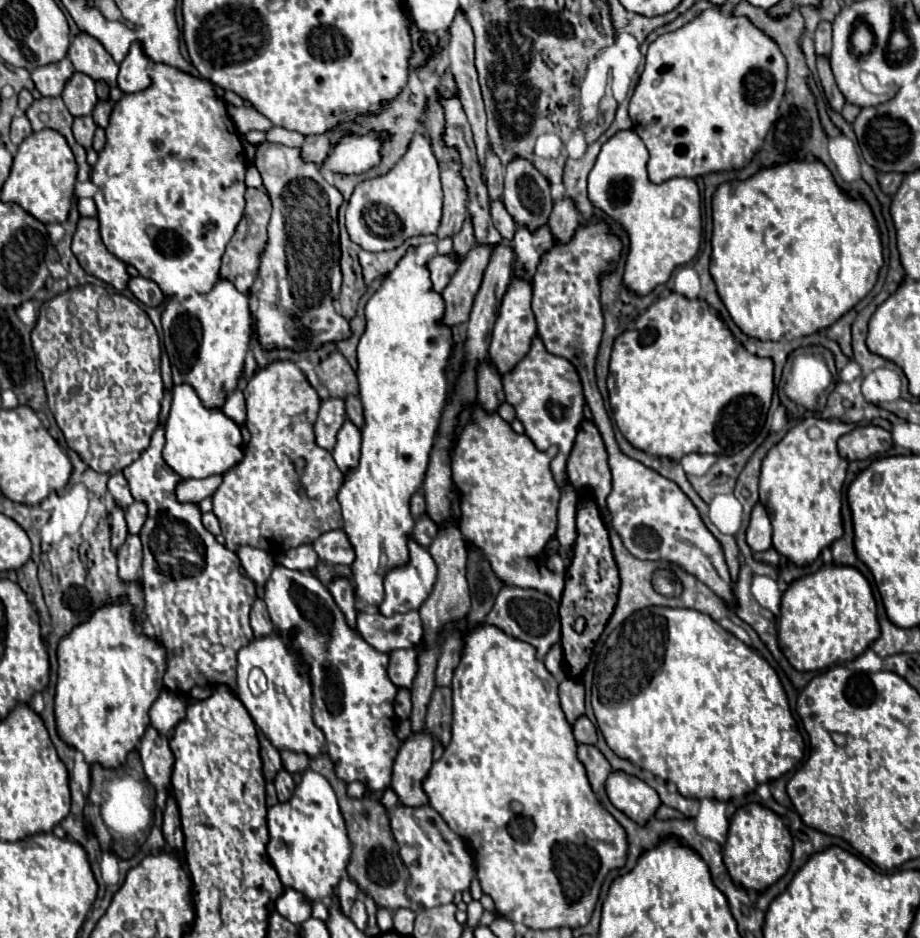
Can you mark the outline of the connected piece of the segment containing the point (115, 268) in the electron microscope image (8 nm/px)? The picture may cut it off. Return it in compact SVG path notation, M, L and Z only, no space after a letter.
M83 216L77 223L77 232L73 236L73 254L85 272L101 278L111 284L115 290L127 288L127 264L115 254L111 254L99 236L99 222L96 217Z

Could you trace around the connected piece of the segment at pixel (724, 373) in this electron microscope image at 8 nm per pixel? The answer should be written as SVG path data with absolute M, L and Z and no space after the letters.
M671 292L667 298L659 298L657 302L653 302L635 322L633 330L625 330L613 346L613 354L611 354L611 366L609 366L609 378L607 378L607 388L609 388L609 400L611 400L611 408L613 408L613 416L615 422L621 430L621 434L627 438L627 442L631 446L635 446L637 450L643 450L647 454L655 454L659 458L669 458L669 460L681 460L685 454L697 452L697 454L721 454L721 456L735 456L737 452L741 452L747 444L751 444L755 440L755 436L761 432L761 428L765 426L765 418L771 406L771 398L773 398L773 362L771 358L759 358L757 354L751 354L745 350L745 346L741 346L739 342L735 342L731 330L725 326L725 322L713 314L713 310L709 308L709 304L705 300L689 300L685 296L679 296L675 292Z

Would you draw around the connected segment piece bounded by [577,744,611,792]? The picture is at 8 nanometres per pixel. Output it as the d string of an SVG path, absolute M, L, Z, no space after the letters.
M581 744L579 746L579 760L581 764L585 766L587 770L587 776L589 776L589 782L591 782L591 788L593 792L599 792L611 772L611 766L609 762L605 760L605 756L595 748L595 746L585 746Z

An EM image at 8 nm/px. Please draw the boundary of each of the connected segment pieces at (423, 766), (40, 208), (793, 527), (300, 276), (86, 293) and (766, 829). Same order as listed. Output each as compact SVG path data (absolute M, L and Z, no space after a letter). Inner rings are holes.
M411 734L401 744L393 766L391 788L403 806L429 806L427 794L423 794L423 778L427 778L433 764L431 752L433 738L429 734Z
M47 128L41 132L33 132L19 144L19 150L13 158L11 174L3 184L1 198L3 202L19 204L25 212L29 212L31 216L35 216L45 224L47 222L61 224L67 220L75 182L77 182L77 164L67 140L59 132Z
M809 416L797 426L793 426L765 456L761 466L761 482L759 482L759 500L765 504L771 524L773 524L773 548L783 554L789 562L797 566L811 564L823 548L831 546L837 538L843 536L843 520L841 520L841 490L847 474L847 460L841 458L837 450L837 440L863 424L877 424L877 422L859 422L847 424L837 420L823 420ZM811 428L819 430L819 436L813 438L809 432Z
M263 142L257 146L255 166L261 172L263 186L267 188L269 198L273 202L273 214L269 222L269 244L261 256L259 266L259 276L263 280L263 286L257 292L255 306L259 342L265 348L303 348L307 342L319 346L323 342L339 342L343 338L349 338L349 322L343 316L339 316L333 306L341 288L337 210L343 202L343 196L323 178L321 170L315 164L305 164L301 160L299 148Z
M85 284L69 288L43 302L39 310L39 326L35 324L31 330L31 344L37 358L37 370L43 376L47 404L65 434L69 448L95 472L115 474L135 462L149 446L149 438L159 424L165 394L161 378L161 344L145 310L131 298L109 292L105 286Z
M751 802L741 806L731 818L729 836L723 846L723 860L737 886L761 892L787 872L791 862L791 850L793 850L791 834L783 824L781 816L777 816L773 810L757 802Z

